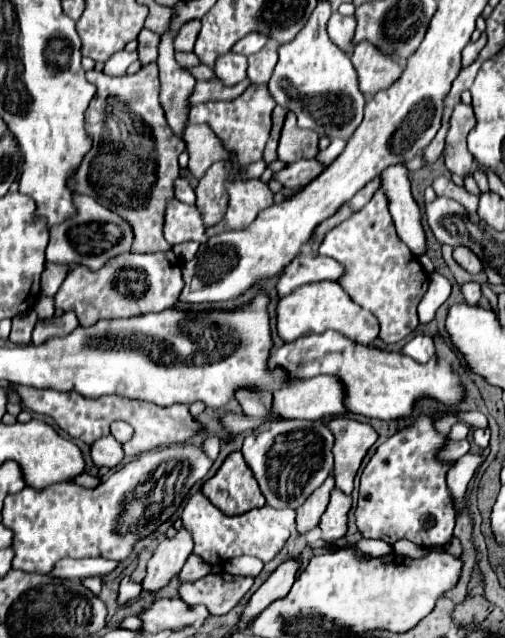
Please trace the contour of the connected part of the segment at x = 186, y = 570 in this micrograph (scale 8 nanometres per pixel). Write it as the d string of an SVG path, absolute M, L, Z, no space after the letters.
M191 553L187 563L185 563L185 567L179 573L179 581L181 583L191 583L191 581L197 581L197 579L209 575L209 573L217 573L217 571L219 571L219 567L203 563L195 553Z

